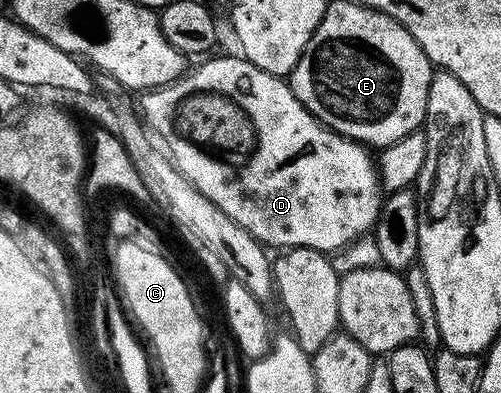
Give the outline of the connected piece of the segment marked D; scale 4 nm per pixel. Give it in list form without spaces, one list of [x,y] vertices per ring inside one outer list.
[[[244,57],[213,58],[198,62],[201,64],[194,71],[186,70],[175,81],[140,96],[140,118],[157,139],[165,142],[164,150],[179,173],[266,248],[310,247],[334,253],[360,235],[368,236],[377,224],[383,202],[370,148],[323,126],[297,100],[282,76],[267,73]]]

